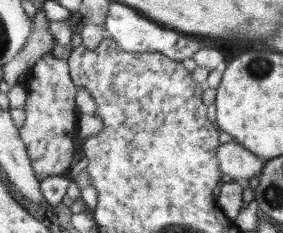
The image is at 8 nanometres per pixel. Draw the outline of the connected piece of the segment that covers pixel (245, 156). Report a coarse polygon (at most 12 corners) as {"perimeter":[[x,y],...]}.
{"perimeter":[[234,140],[216,150],[221,174],[250,180],[265,163]]}

